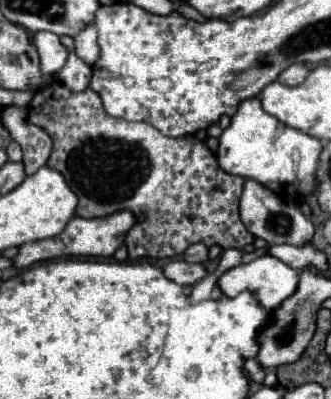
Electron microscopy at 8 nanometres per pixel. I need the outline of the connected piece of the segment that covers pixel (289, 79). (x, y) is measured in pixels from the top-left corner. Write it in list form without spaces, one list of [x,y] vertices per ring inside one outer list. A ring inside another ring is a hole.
[[[294,63],[286,71],[280,73],[278,83],[288,85],[288,87],[296,87],[296,85],[300,85],[306,79],[306,75],[308,75],[308,69],[304,65],[300,65],[300,63]]]

